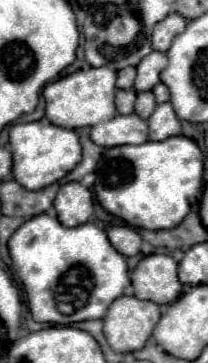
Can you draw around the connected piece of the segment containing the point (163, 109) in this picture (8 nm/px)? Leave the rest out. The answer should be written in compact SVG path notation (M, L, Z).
M162 103L154 109L152 117L148 117L148 133L150 133L150 141L164 141L168 137L180 135L182 127L180 127L180 119L176 117L174 109L170 103Z

